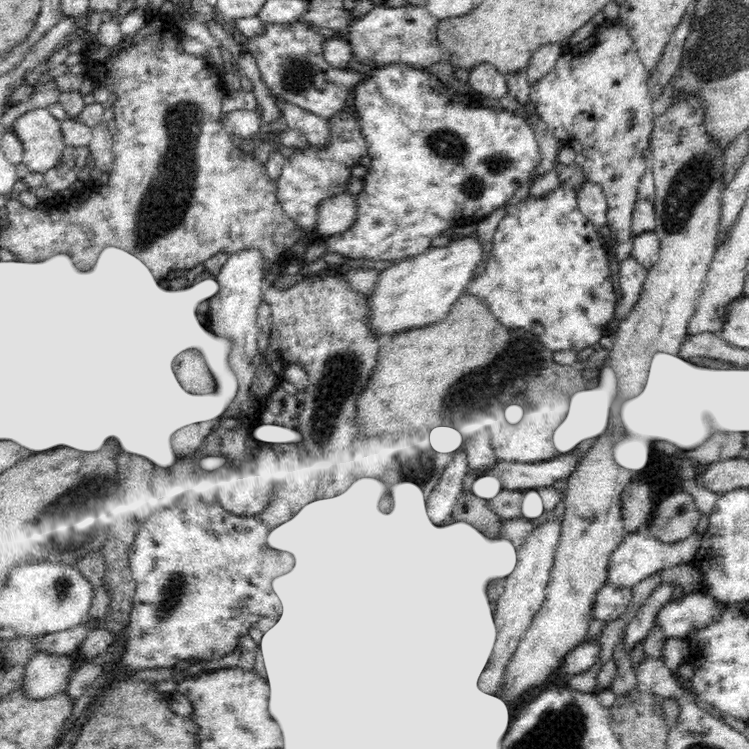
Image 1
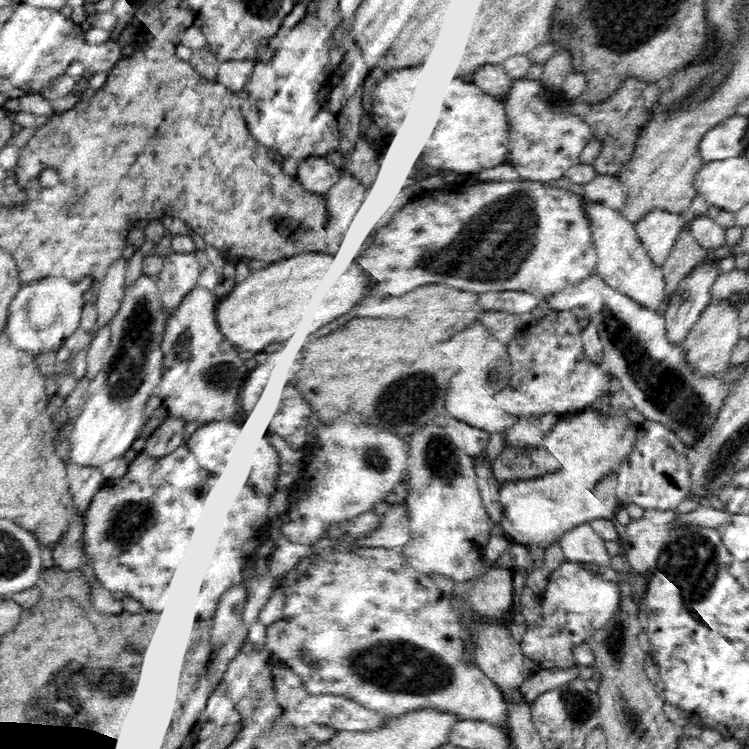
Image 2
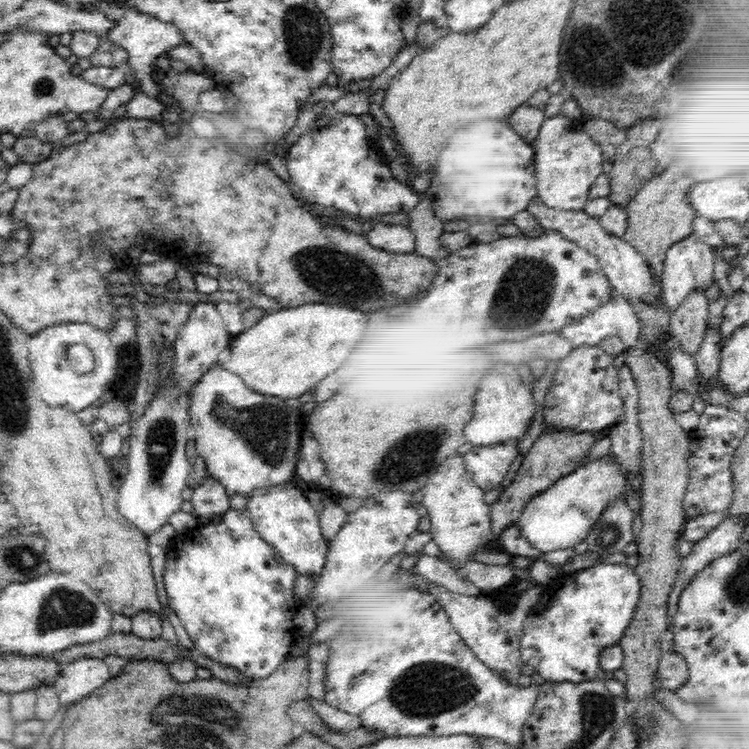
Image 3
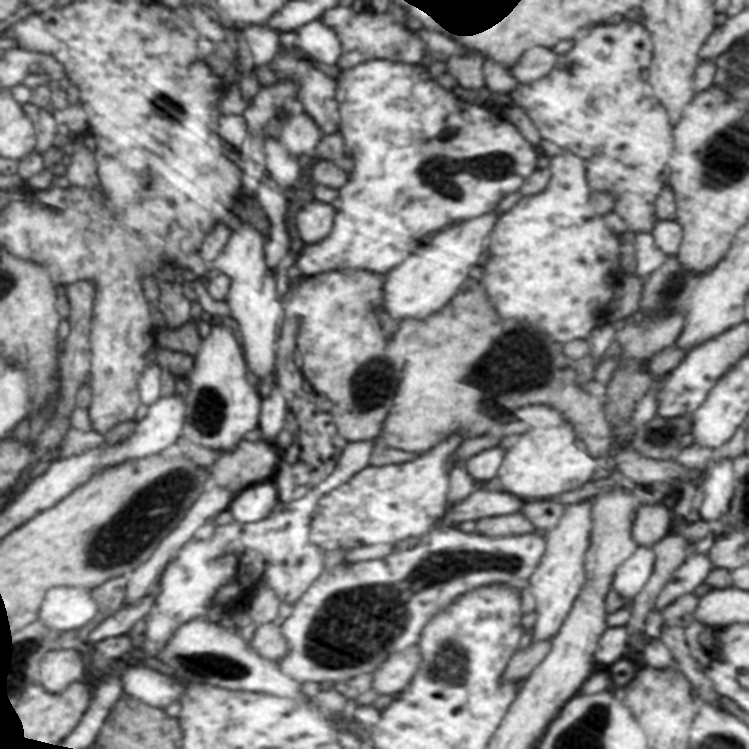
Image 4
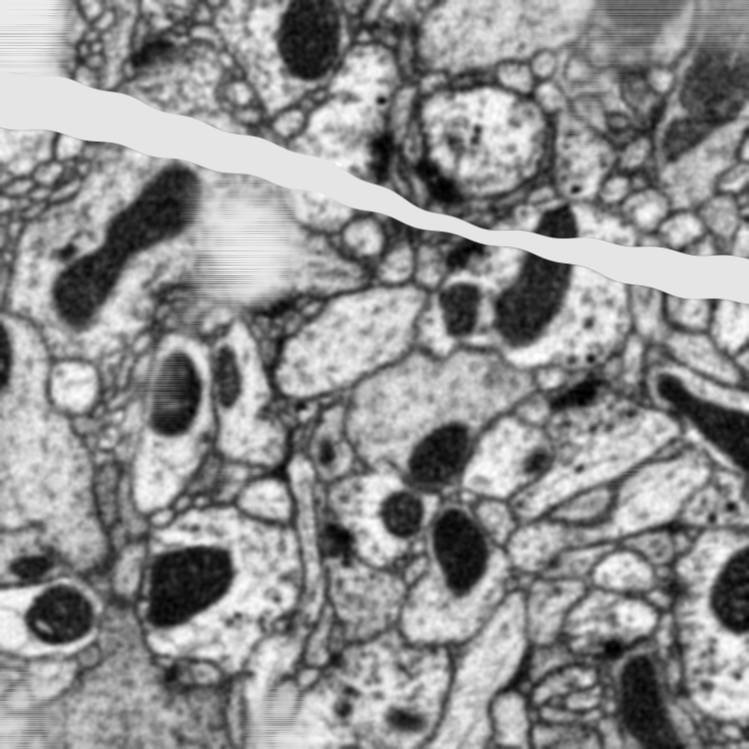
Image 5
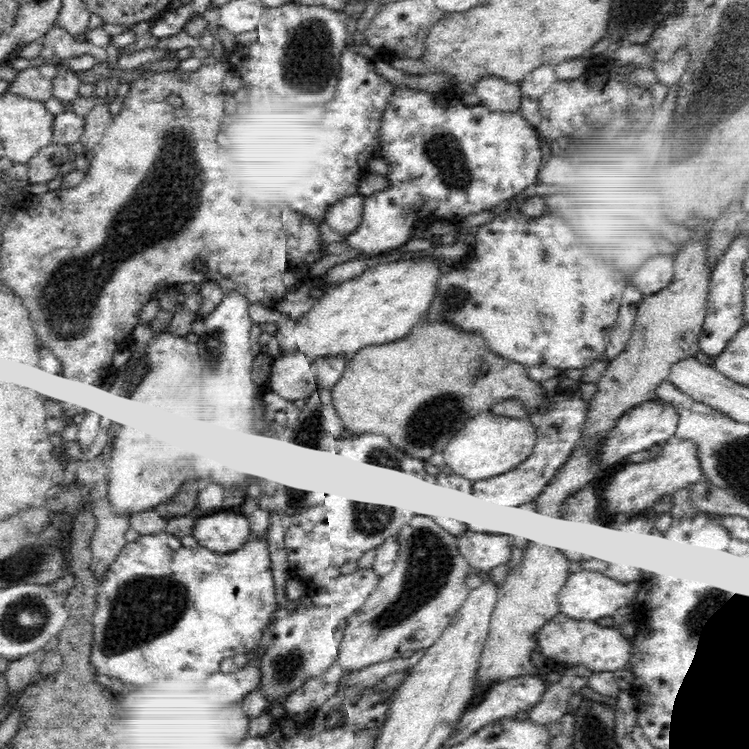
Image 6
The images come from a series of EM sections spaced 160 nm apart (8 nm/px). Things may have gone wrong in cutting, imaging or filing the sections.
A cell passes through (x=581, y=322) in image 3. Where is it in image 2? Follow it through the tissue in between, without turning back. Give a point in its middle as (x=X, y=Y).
(x=633, y=344)

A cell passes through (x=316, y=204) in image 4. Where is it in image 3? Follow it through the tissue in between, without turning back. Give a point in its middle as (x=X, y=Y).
(x=393, y=238)

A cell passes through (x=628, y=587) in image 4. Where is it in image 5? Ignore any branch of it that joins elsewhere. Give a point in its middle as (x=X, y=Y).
(x=623, y=571)

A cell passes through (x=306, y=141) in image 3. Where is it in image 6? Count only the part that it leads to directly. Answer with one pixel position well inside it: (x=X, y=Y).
(x=325, y=168)

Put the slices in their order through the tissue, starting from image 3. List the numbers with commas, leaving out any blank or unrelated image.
3, 2, 5, 6, 1, 4

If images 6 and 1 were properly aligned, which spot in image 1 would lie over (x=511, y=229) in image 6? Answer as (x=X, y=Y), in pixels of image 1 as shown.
(x=521, y=219)

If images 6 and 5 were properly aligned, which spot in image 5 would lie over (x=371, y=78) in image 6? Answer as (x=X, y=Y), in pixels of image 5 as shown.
(x=376, y=60)

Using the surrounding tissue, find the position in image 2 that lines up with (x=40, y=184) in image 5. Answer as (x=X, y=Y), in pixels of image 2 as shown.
(x=42, y=105)

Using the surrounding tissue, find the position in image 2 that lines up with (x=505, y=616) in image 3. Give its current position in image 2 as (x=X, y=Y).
(x=495, y=605)

